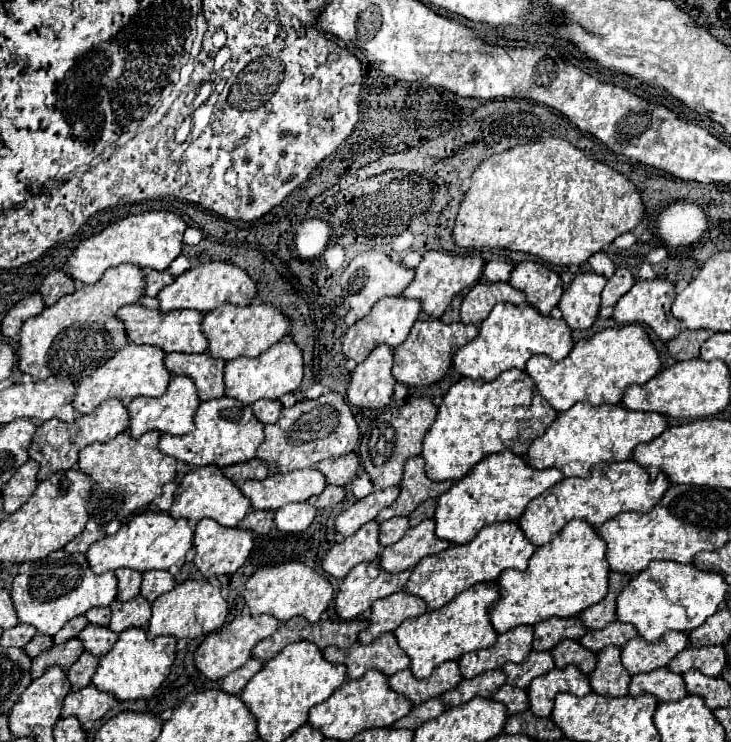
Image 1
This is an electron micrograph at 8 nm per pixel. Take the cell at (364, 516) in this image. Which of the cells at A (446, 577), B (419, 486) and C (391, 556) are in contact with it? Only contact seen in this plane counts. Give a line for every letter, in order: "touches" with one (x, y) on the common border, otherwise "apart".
A: apart
B: touches (389, 504)
C: apart

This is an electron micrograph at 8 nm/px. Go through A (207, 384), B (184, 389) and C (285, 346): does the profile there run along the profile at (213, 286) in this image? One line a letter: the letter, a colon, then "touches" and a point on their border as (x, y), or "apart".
A: apart
B: apart
C: apart

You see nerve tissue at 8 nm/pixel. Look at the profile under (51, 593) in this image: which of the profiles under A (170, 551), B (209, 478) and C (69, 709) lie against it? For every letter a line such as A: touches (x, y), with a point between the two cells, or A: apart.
A: touches (92, 569)
B: apart
C: apart

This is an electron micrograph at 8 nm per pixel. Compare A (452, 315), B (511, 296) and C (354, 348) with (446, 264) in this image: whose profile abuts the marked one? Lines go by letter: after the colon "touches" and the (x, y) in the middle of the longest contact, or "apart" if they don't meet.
A: touches (449, 302)
B: touches (471, 286)
C: touches (415, 299)

